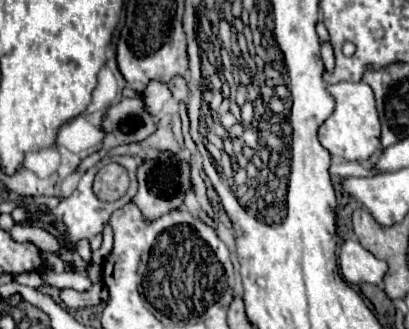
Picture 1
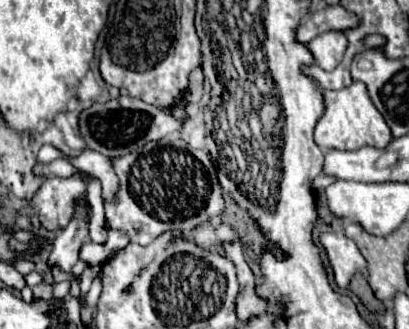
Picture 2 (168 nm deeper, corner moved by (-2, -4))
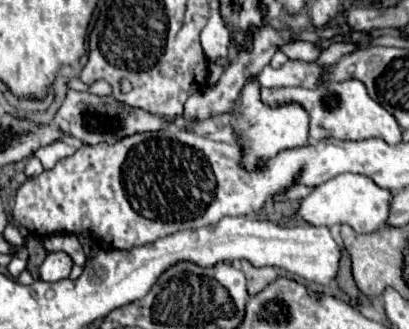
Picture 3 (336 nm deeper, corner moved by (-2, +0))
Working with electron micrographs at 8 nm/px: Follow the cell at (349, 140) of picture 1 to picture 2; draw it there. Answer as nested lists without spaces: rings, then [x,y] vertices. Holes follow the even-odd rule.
[[[352,82],[352,86],[342,90],[324,90],[324,114],[314,128],[314,142],[324,150],[358,150],[362,146],[386,148],[392,140],[392,132],[384,116],[372,104],[368,90],[362,82]]]

